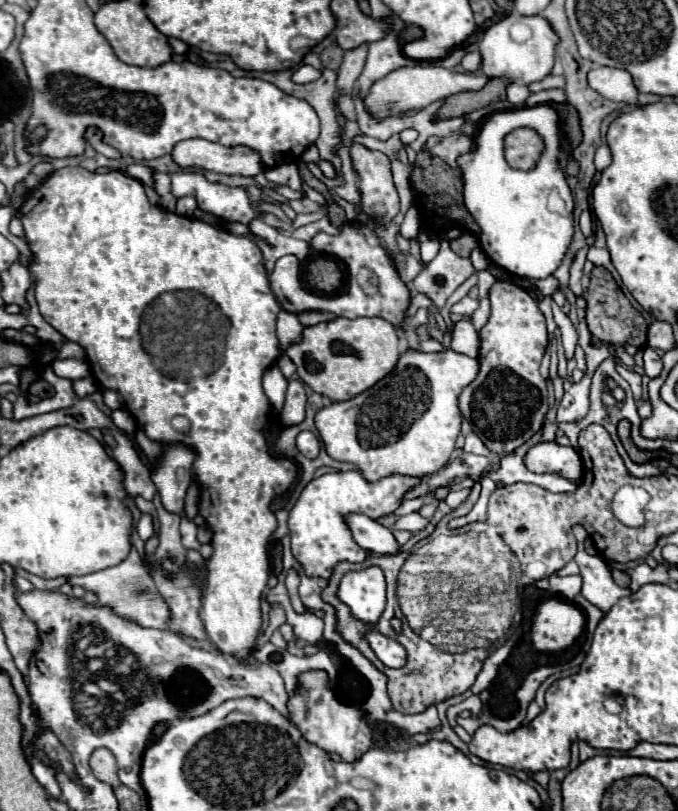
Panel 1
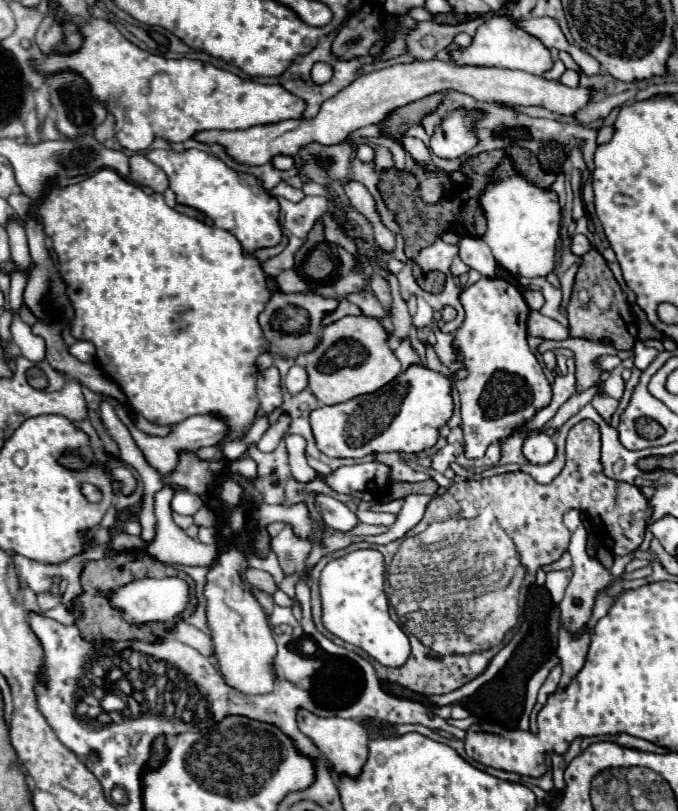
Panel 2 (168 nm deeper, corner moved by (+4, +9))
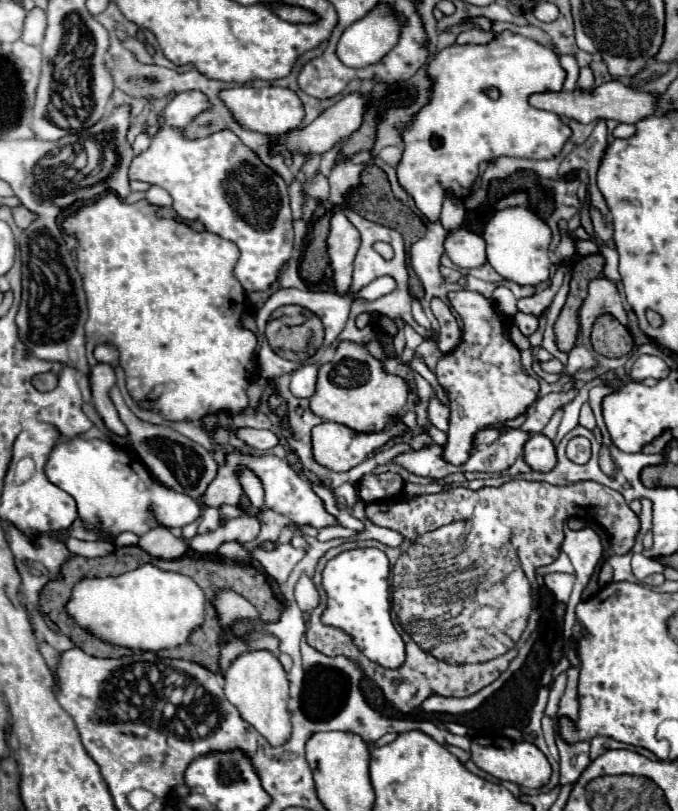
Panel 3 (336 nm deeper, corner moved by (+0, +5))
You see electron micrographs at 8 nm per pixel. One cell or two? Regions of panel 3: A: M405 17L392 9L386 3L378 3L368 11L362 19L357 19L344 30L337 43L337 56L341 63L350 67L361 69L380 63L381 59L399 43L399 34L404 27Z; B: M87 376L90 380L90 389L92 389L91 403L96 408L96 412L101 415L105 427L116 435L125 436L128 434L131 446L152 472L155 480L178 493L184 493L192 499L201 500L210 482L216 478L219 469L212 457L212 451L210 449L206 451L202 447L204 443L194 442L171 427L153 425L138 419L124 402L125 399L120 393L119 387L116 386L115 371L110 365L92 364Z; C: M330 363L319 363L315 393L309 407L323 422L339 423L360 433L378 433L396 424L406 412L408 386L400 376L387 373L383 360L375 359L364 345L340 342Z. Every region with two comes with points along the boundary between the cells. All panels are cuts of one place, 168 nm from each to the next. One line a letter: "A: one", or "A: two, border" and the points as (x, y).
A: one
B: two, border (115, 383), (109, 389), (109, 397), (117, 411), (119, 420), (128, 433)
C: one

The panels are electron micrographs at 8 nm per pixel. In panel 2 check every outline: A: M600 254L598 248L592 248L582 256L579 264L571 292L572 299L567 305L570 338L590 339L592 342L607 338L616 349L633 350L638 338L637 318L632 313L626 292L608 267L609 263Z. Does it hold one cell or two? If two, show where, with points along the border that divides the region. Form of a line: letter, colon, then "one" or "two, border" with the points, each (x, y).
A: one

